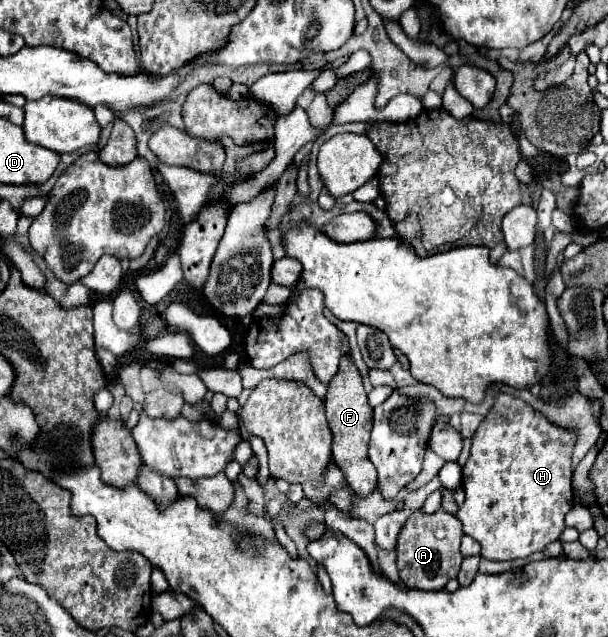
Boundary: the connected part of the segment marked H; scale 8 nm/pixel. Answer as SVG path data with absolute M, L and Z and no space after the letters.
M499 393L495 407L479 425L471 457L463 467L465 503L459 505L457 519L463 523L463 533L471 535L481 545L485 559L519 559L543 551L549 543L557 541L565 529L565 513L573 507L571 487L571 451L577 435L549 423L541 413L533 411L525 401Z

